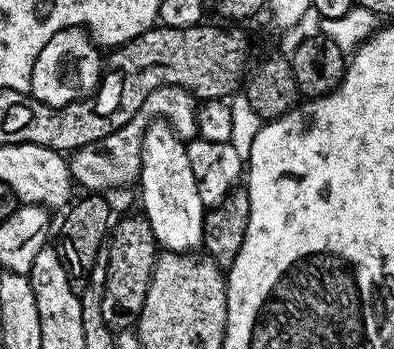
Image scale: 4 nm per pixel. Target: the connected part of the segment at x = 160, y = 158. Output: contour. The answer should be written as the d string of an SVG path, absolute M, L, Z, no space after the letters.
M155 119L143 134L141 184L140 206L142 202L143 208L141 211L152 226L152 234L159 245L168 252L187 254L201 249L207 209L196 186L196 174L192 174L192 162L188 162L186 144L164 119Z

